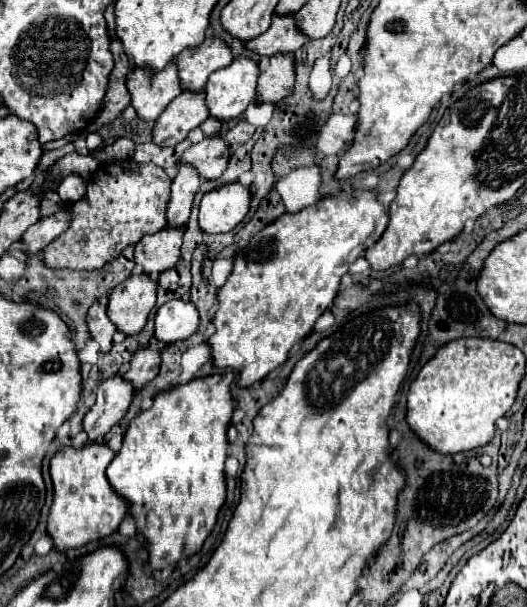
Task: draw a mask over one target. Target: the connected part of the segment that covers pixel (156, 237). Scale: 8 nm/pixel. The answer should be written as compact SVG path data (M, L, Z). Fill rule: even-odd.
M164 228L152 236L144 236L140 244L136 244L136 264L140 264L146 274L172 268L180 258L182 236L184 228Z

